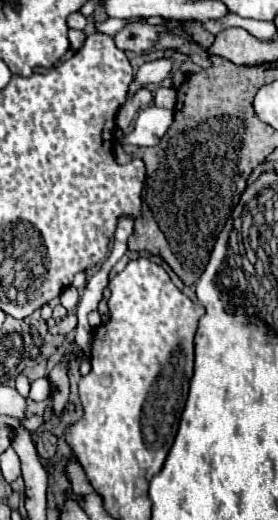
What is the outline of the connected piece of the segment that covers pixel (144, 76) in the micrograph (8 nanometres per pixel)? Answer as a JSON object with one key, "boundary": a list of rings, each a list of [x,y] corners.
{"boundary":[[[160,58],[160,60],[152,60],[152,62],[144,62],[134,80],[130,82],[130,88],[128,88],[128,98],[134,96],[134,92],[138,92],[138,88],[144,88],[146,84],[158,84],[162,82],[164,78],[170,76],[170,66],[172,62],[166,60],[166,58]]]}

